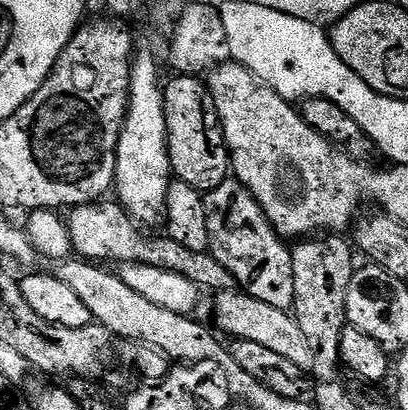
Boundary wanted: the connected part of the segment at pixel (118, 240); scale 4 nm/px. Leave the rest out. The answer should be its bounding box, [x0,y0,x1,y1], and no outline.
[66,202,237,294]

